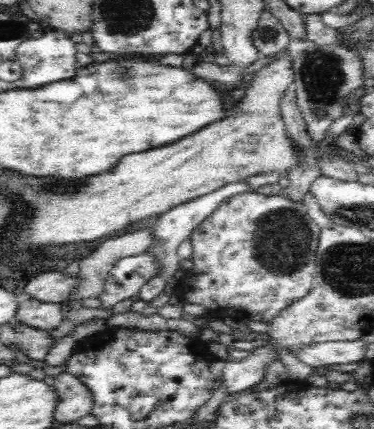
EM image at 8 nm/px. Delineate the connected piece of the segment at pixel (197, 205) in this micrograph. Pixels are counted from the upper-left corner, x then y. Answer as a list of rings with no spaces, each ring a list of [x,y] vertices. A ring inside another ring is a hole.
[[[247,179],[237,181],[223,186],[222,188],[213,191],[213,193],[201,195],[201,197],[186,201],[186,203],[171,209],[171,211],[163,213],[154,227],[157,241],[155,241],[155,245],[153,245],[153,247],[149,247],[149,249],[147,249],[147,251],[153,250],[153,252],[157,254],[159,262],[163,264],[163,269],[161,269],[161,275],[153,277],[152,281],[141,289],[141,292],[138,294],[139,300],[150,304],[154,298],[164,292],[168,281],[171,277],[173,277],[173,274],[177,271],[177,269],[179,269],[180,259],[176,254],[177,248],[183,240],[189,238],[189,235],[195,231],[195,228],[203,223],[205,219],[208,219],[219,208],[219,205],[222,205],[230,197],[233,197],[233,195],[252,191],[252,186],[248,183]]]

